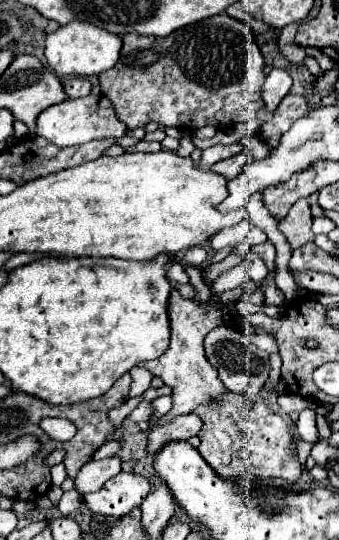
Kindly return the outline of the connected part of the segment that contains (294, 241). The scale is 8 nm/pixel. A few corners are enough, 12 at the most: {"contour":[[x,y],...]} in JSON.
{"contour":[[292,205],[278,229],[292,249],[314,239],[310,205]]}

